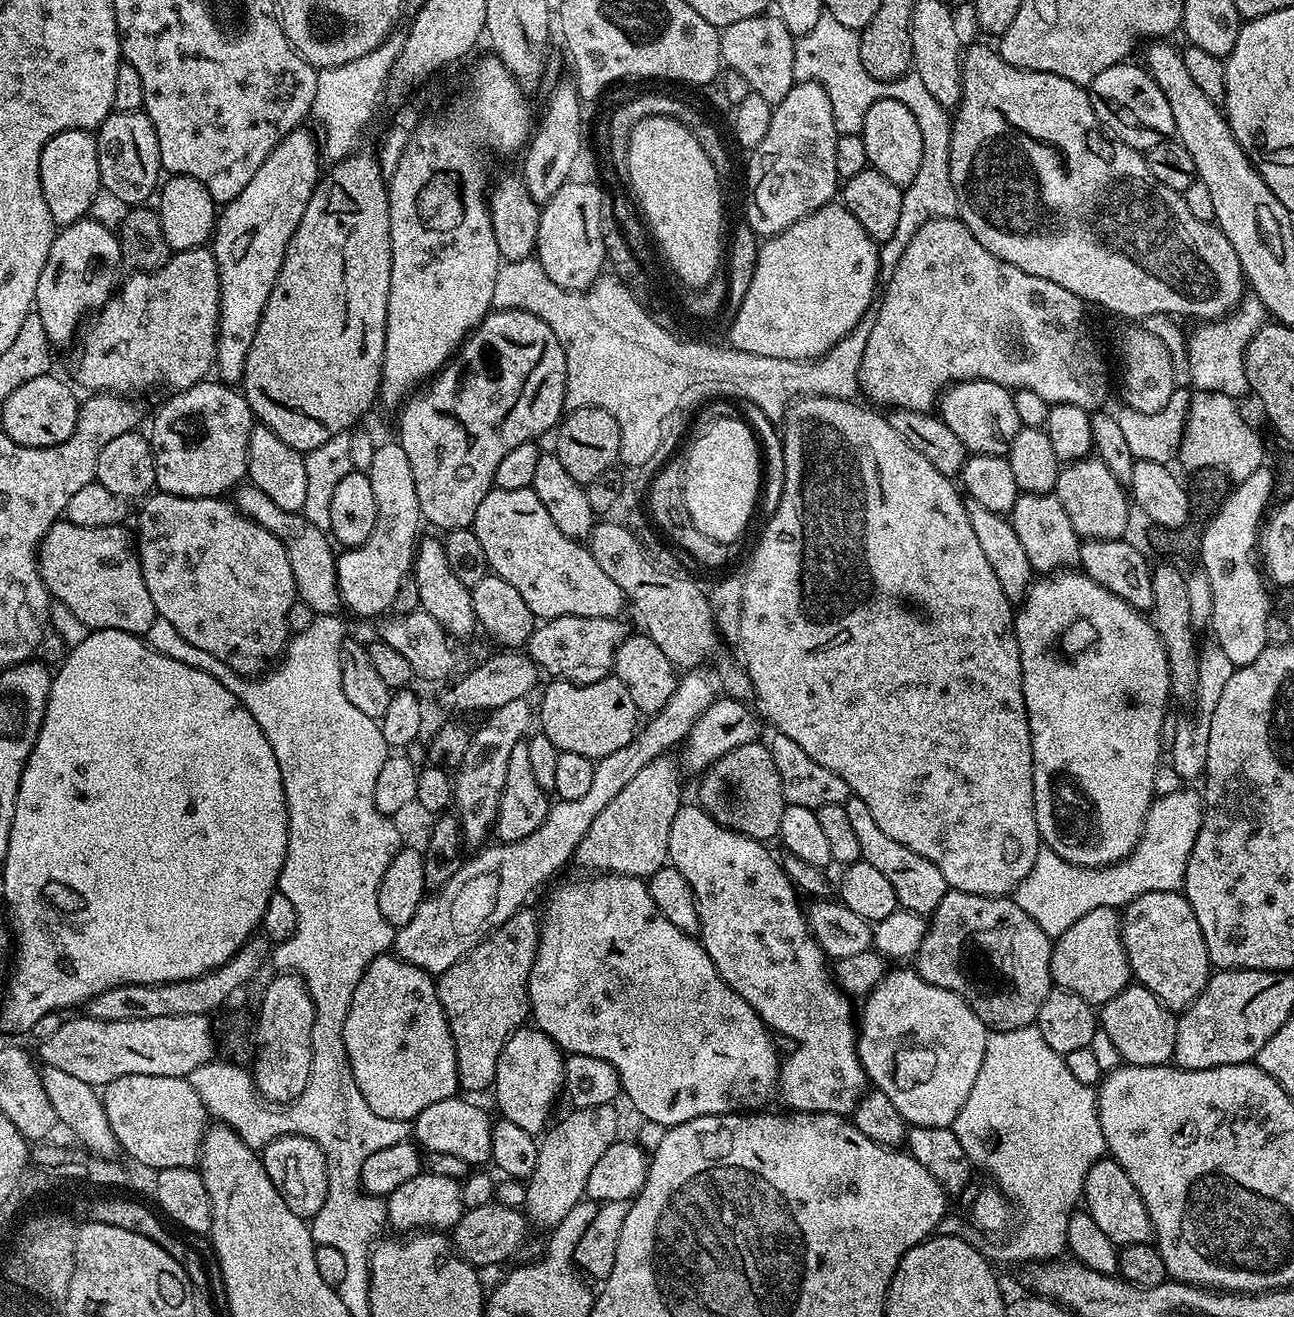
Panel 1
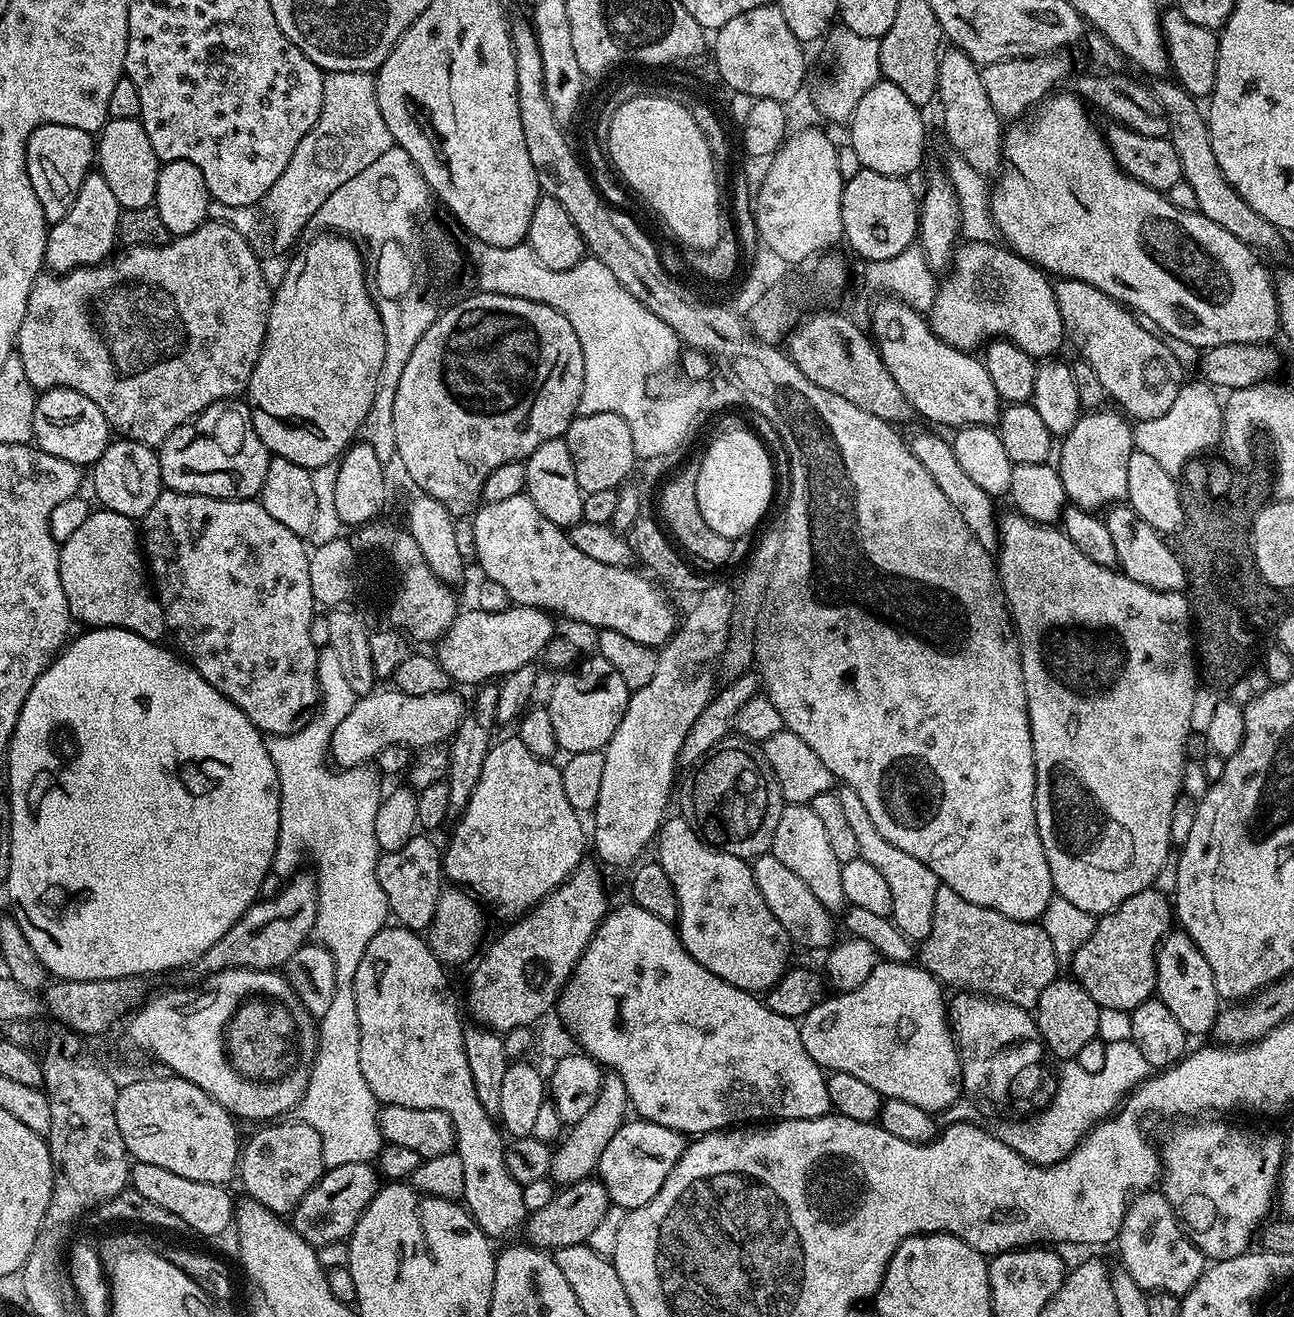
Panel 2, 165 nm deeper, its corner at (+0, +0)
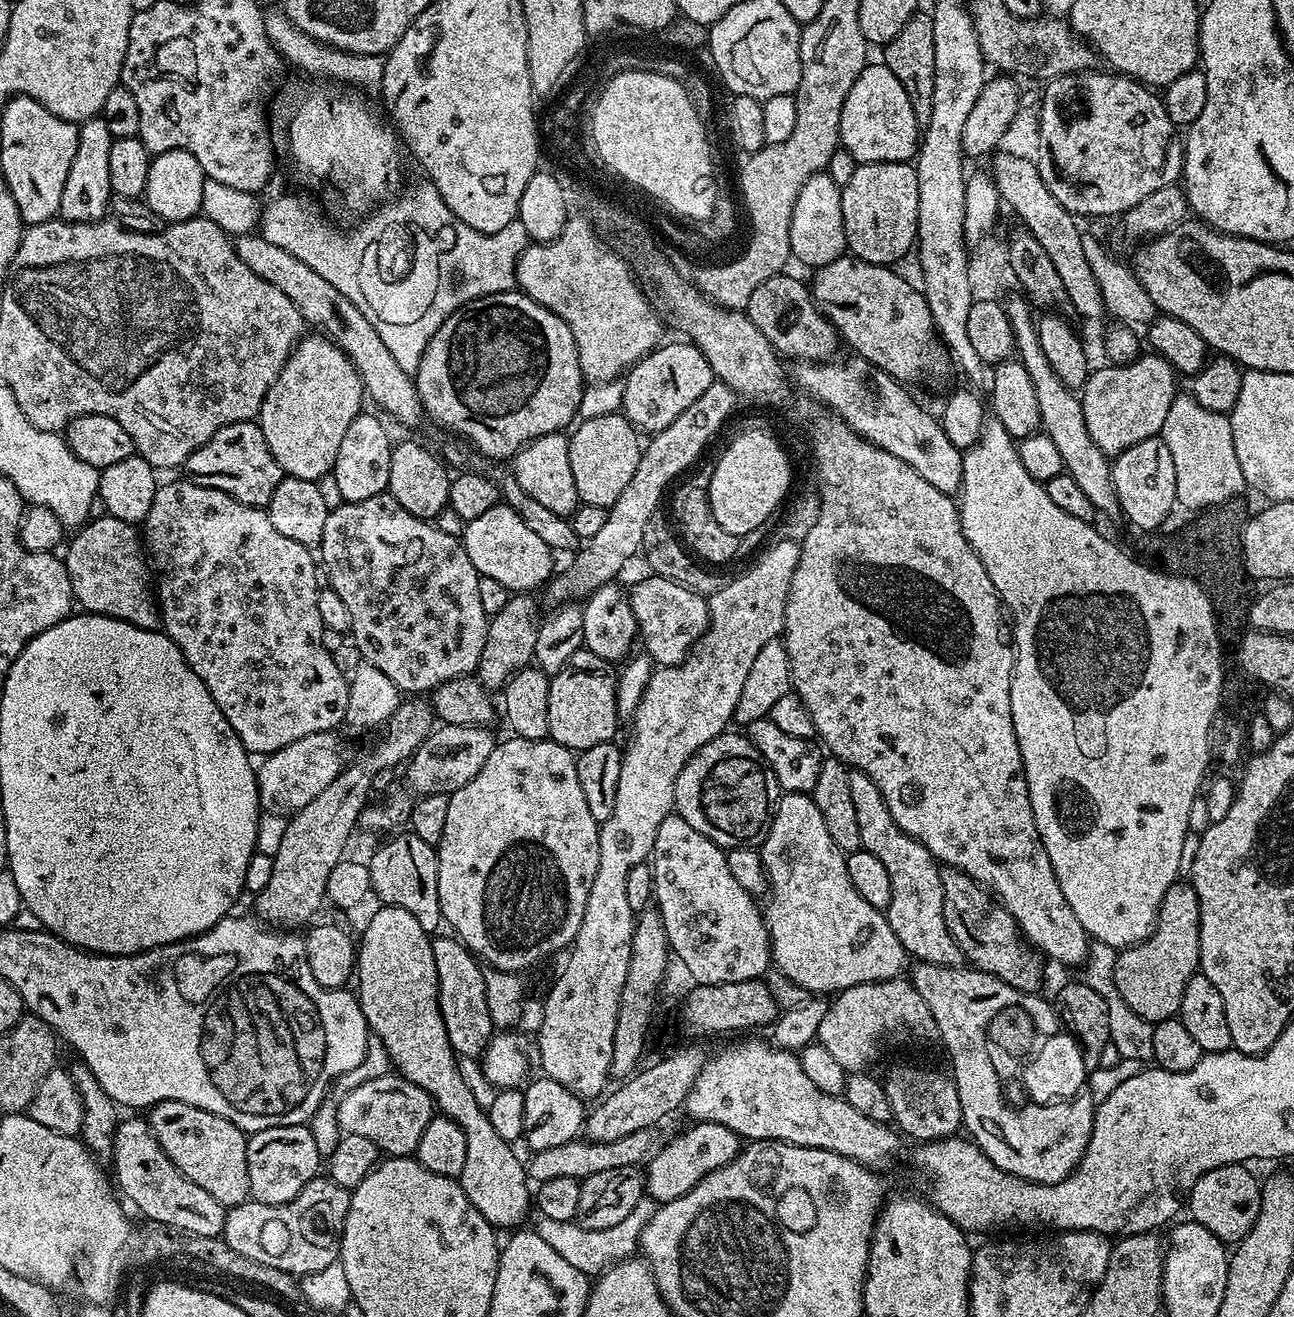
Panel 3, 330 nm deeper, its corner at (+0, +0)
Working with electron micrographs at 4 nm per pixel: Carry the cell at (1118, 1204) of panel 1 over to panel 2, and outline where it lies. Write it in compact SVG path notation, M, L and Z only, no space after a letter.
M1163 1191L1141 1192L1128 1206L1128 1213L1120 1227L1118 1245L1123 1271L1138 1282L1138 1286L1149 1294L1168 1292L1177 1298L1185 1296L1202 1278L1206 1257L1188 1233L1184 1231L1175 1210Z

